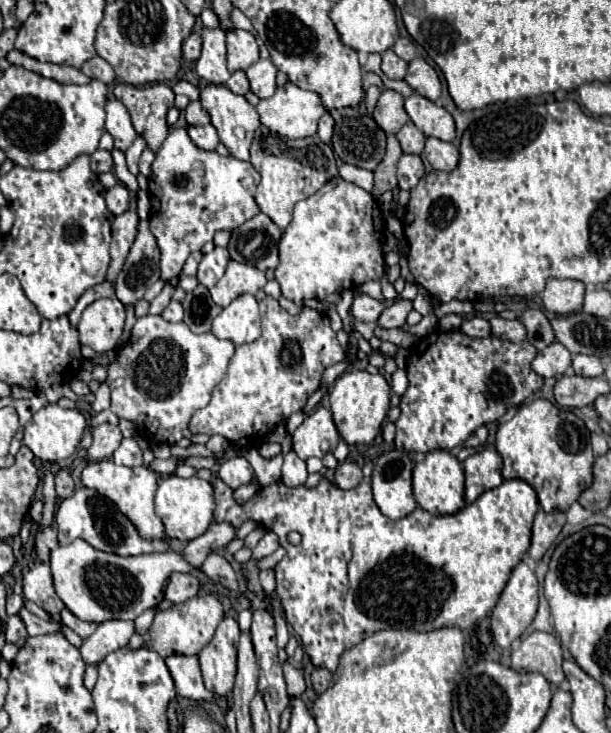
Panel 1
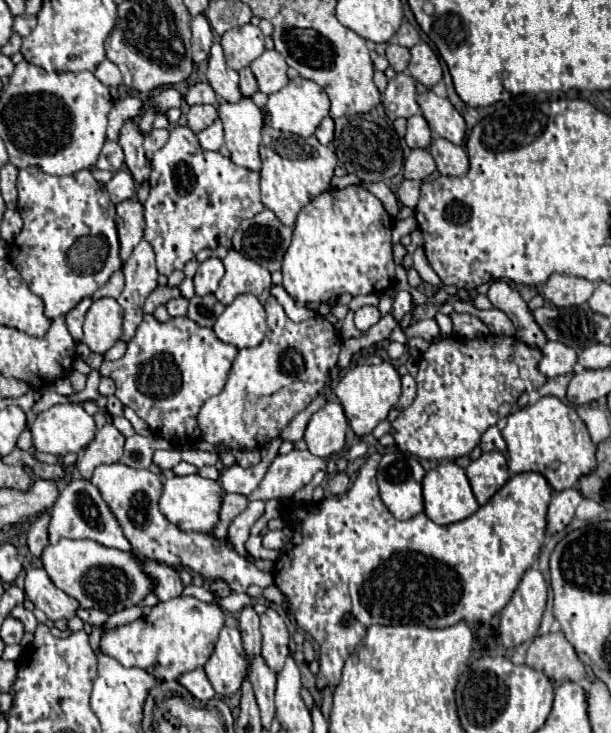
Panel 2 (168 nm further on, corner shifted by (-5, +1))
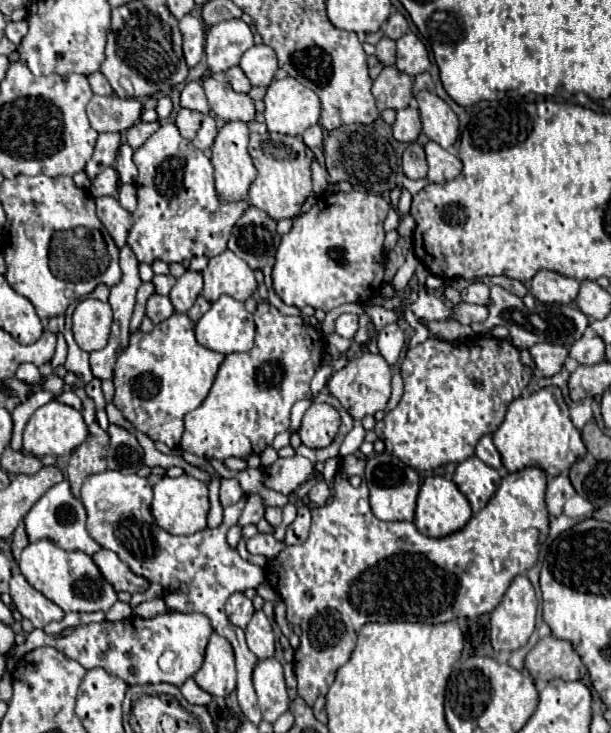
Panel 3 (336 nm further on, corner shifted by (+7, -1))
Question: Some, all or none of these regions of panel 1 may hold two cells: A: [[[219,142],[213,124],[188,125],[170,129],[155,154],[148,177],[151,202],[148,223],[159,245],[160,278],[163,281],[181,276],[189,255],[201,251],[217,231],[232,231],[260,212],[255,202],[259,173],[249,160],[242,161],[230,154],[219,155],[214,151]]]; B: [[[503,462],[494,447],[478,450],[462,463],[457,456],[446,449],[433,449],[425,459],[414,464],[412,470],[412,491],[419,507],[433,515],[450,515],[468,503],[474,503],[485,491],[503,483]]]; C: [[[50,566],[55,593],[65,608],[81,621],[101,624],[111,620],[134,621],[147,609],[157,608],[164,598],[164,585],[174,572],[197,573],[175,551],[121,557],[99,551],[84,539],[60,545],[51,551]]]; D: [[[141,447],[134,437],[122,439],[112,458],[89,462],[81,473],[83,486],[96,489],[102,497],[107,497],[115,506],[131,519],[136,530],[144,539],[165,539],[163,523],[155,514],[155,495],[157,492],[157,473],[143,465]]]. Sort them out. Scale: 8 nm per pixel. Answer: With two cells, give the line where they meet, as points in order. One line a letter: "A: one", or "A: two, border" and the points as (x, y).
A: two, border (186, 128), (189, 138), (197, 146), (213, 151)
B: two, border (462, 463), (463, 500), (465, 504)
C: one
D: two, border (112, 458), (118, 464), (128, 466), (142, 465)

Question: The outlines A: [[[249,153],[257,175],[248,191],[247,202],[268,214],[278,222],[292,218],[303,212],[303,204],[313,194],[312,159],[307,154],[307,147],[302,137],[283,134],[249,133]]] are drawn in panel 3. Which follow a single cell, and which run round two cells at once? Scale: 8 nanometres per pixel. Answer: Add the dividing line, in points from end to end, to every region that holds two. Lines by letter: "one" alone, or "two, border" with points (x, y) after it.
A: one

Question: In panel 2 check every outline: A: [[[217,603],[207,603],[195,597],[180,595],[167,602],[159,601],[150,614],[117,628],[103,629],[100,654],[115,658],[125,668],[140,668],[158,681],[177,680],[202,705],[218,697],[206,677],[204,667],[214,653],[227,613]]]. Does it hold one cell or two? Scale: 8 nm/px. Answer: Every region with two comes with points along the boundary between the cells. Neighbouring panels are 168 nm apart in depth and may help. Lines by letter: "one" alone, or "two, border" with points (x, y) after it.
A: two, border (202, 667), (198, 666), (190, 671), (185, 671), (177, 681)

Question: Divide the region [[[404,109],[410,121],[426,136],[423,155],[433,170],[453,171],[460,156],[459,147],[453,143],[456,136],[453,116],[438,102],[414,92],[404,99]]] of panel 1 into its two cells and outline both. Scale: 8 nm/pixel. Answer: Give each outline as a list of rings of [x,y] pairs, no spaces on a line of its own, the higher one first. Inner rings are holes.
[[[413,92],[407,99],[404,99],[404,109],[410,121],[426,137],[437,137],[441,141],[454,141],[456,124],[453,116],[438,102],[430,101],[419,93]]]
[[[426,137],[423,155],[433,170],[449,172],[457,167],[460,150],[453,142]]]

